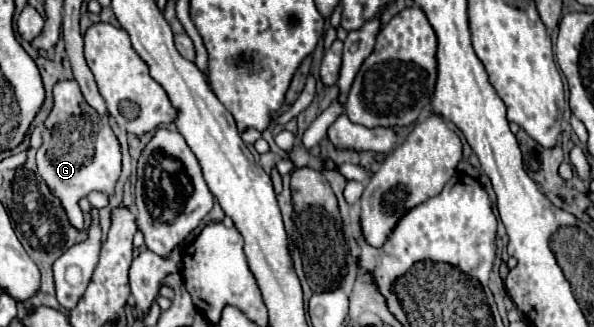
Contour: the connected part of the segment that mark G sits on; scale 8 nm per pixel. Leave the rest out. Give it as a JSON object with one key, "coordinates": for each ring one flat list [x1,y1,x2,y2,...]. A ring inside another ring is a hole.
{"coordinates":[[61,81,53,87,53,109,51,109,49,117,45,119,43,143,37,149,35,161,37,161,37,173,43,177,45,185,51,189,51,193,61,201,69,223,79,231,85,229,85,217,79,207,79,201,83,197,87,197,91,191,101,191,105,195,115,193,115,185,121,175,119,141,117,141,115,133,111,131,111,127,107,125,107,121,103,121,95,113,95,109,91,109,87,105,87,101,83,99,79,85,75,81],[87,123,99,123,99,131,101,131,101,133,95,133,91,155,87,153,87,149,85,149,85,153,79,153,77,149,73,149,73,135,77,133,83,137,83,133,87,131,87,127,85,127]]}

